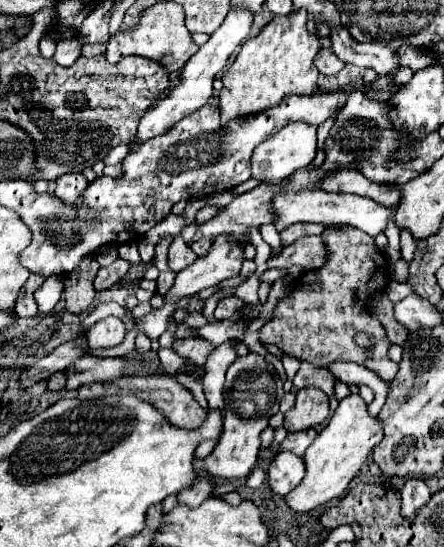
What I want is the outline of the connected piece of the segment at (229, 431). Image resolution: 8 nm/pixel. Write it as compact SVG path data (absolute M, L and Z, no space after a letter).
M252 352L244 358L238 358L226 372L224 384L224 432L216 444L216 448L202 460L194 462L199 472L206 470L214 478L232 480L246 478L256 466L258 448L260 448L260 432L268 428L270 416L278 414L280 400L284 396L282 380L276 374L274 366L268 364L260 354Z

